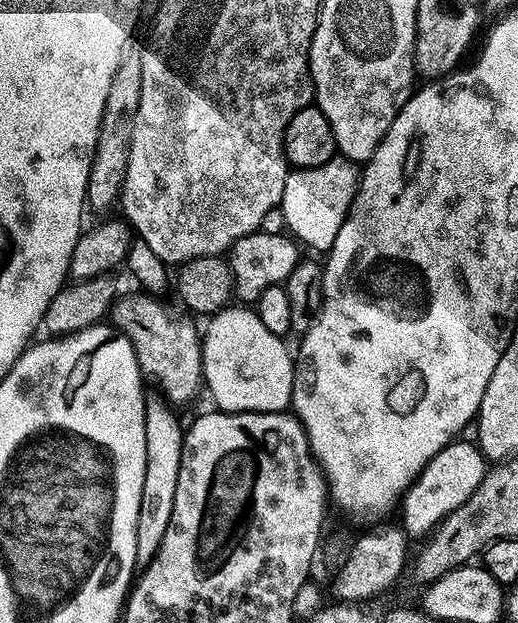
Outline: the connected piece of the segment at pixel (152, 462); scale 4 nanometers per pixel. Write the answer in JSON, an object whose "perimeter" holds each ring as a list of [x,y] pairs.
{"perimeter":[[[162,398],[147,403],[145,413],[145,485],[141,489],[141,509],[137,509],[137,557],[136,564],[153,561],[165,529],[169,529],[169,517],[173,517],[173,493],[177,493],[177,473],[181,473],[184,428],[179,428],[175,415]]]}

